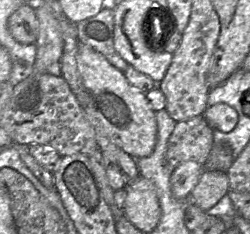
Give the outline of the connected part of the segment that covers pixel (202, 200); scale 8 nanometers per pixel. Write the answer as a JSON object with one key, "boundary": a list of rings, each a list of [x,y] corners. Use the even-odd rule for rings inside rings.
{"boundary":[[[204,170],[191,192],[190,201],[207,212],[229,191],[226,172]]]}

